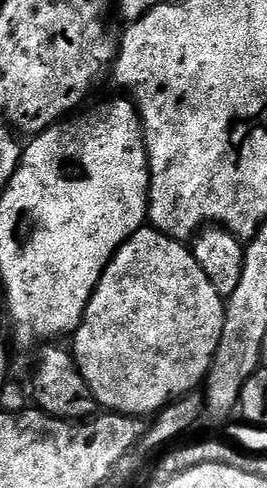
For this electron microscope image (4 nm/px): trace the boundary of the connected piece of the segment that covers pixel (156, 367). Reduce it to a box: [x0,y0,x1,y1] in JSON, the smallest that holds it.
[71,226,225,418]

